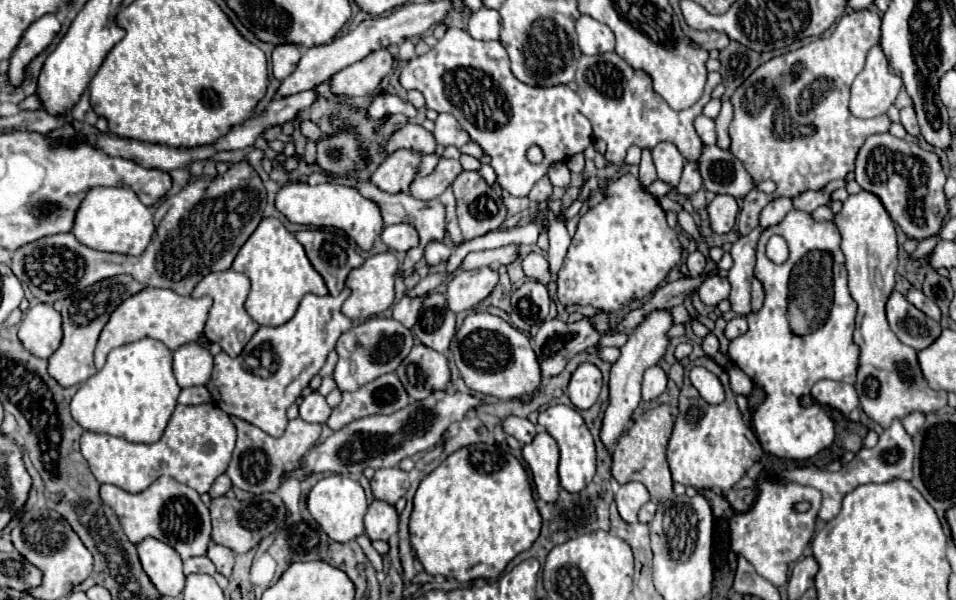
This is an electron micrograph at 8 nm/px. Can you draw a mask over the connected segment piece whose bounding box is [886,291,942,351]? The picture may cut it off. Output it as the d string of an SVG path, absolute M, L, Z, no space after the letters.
M892 291L886 303L886 317L894 331L894 335L914 349L928 347L940 335L940 323L926 317L920 309L916 309L902 293Z

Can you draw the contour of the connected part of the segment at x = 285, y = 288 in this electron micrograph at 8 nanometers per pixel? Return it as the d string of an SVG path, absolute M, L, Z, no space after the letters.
M264 217L260 221L258 229L238 251L232 269L246 273L252 281L252 291L246 301L246 311L258 325L270 325L270 327L284 325L288 319L292 319L300 299L306 293L328 295L328 287L322 275L312 267L310 259L304 253L304 247L276 217Z

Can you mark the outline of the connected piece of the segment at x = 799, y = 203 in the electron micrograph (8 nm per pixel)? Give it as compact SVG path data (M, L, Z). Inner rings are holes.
M845 180L830 181L822 191L816 191L816 193L814 191L806 191L806 193L802 193L802 195L798 195L798 197L792 199L794 207L800 209L800 211L806 211L806 213L812 213L816 207L826 205L826 201L830 199L830 193L834 189L845 187L846 184Z

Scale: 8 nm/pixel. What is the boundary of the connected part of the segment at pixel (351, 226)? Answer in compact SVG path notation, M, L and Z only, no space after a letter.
M290 183L278 191L276 209L282 215L286 215L292 223L344 229L364 251L372 249L374 241L380 237L380 231L384 229L380 207L376 207L376 203L372 203L370 199L364 199L358 187L348 187L348 185L322 183L312 187L308 183Z

